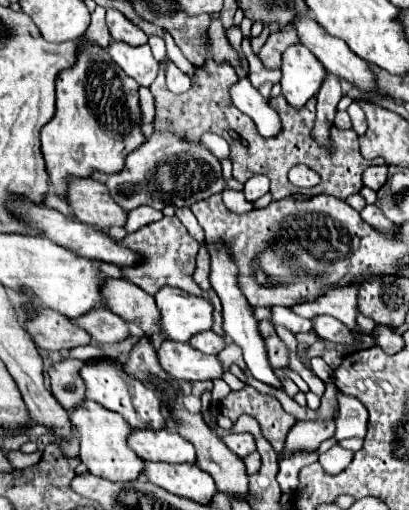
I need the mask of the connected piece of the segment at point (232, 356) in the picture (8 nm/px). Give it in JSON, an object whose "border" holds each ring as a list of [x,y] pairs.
{"border":[[[228,343],[226,347],[217,355],[225,371],[230,369],[232,363],[236,363],[245,368],[242,351],[235,343]]]}

